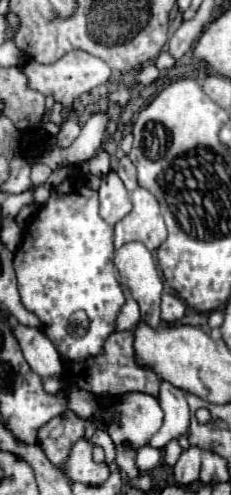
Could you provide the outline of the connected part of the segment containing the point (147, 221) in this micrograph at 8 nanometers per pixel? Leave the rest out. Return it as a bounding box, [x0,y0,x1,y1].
[114,187,166,251]

